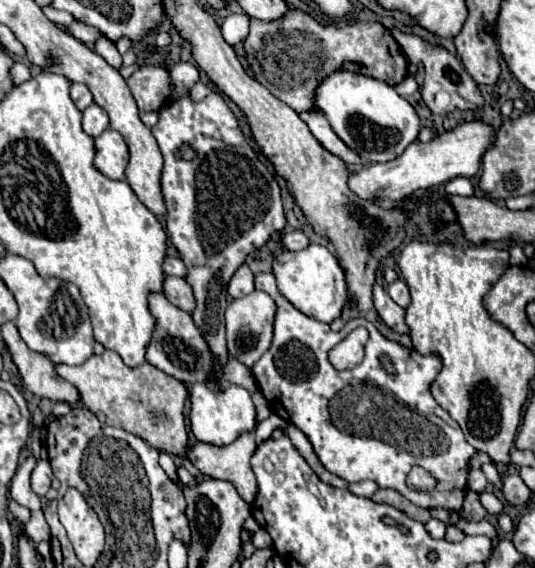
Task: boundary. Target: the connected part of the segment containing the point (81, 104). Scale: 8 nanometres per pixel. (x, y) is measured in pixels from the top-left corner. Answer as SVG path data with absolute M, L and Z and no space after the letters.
M75 82L71 86L71 98L75 100L75 106L79 110L85 110L89 104L93 104L93 94L89 92L89 88L85 84L79 84L79 82Z

